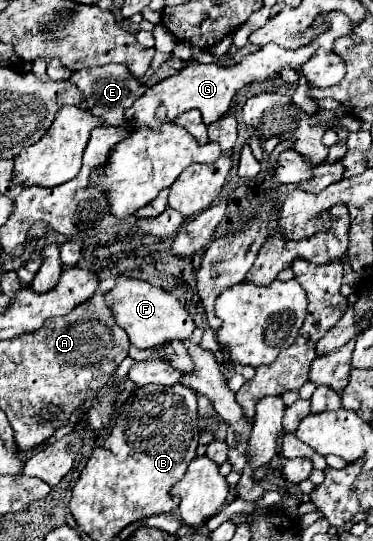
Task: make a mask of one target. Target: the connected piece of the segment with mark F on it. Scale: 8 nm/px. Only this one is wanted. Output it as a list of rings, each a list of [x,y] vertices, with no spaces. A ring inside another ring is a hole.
[[[120,276],[116,278],[116,286],[104,296],[104,300],[112,310],[116,326],[120,326],[128,334],[130,344],[134,344],[136,348],[154,348],[170,340],[186,340],[194,330],[194,322],[182,302],[144,280]]]

